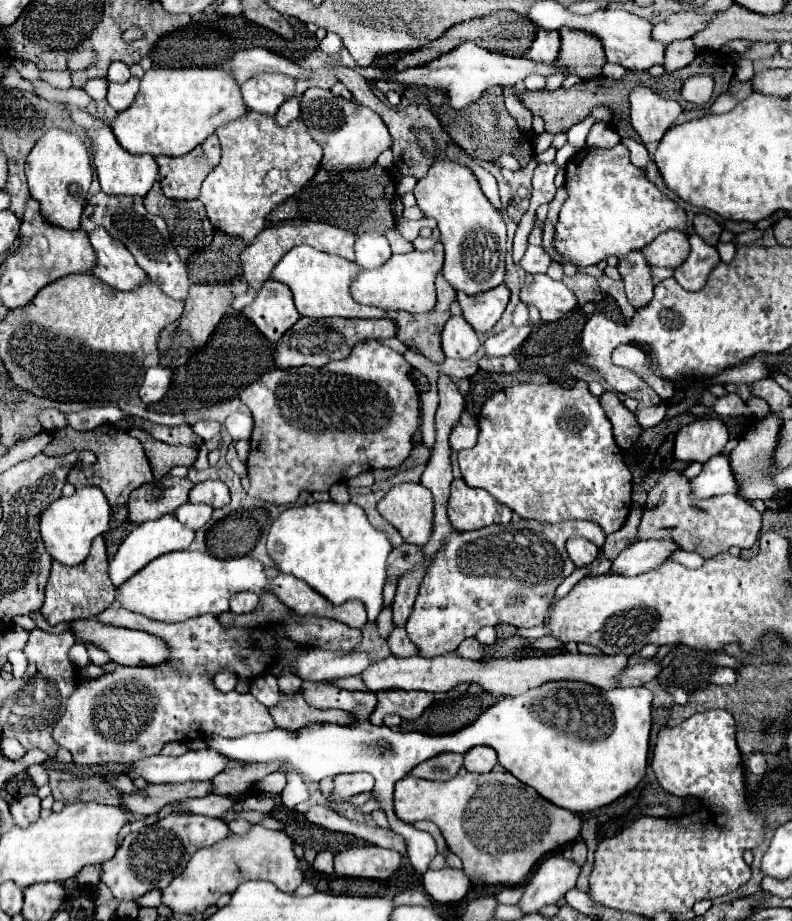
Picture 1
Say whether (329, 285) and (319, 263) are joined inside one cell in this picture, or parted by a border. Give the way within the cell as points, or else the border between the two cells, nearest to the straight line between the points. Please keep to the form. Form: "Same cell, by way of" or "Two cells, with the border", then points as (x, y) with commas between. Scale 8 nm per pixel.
Same cell, by way of (319, 274)

